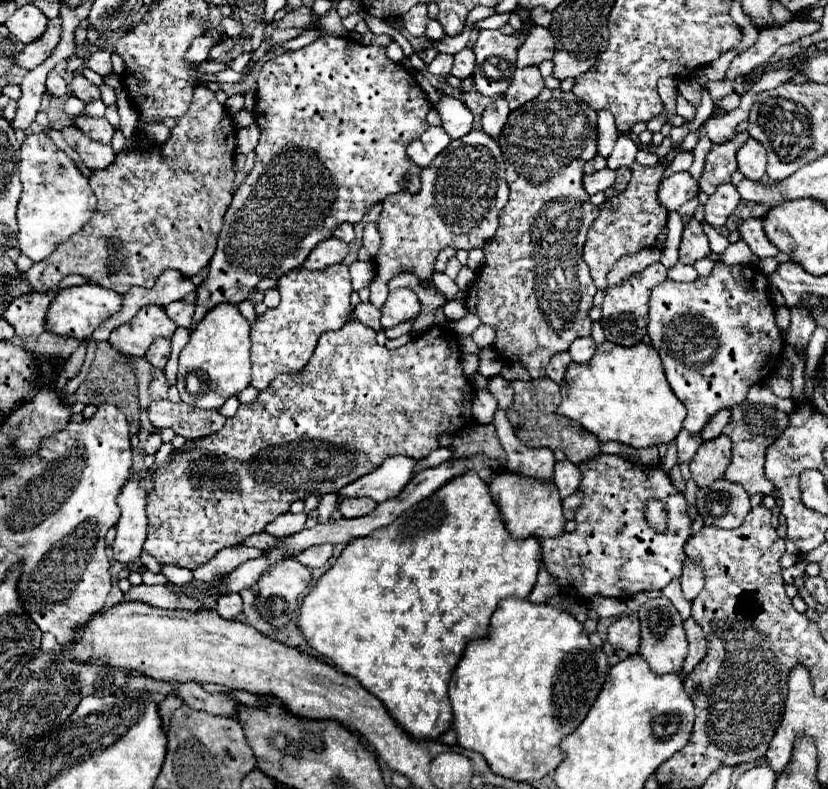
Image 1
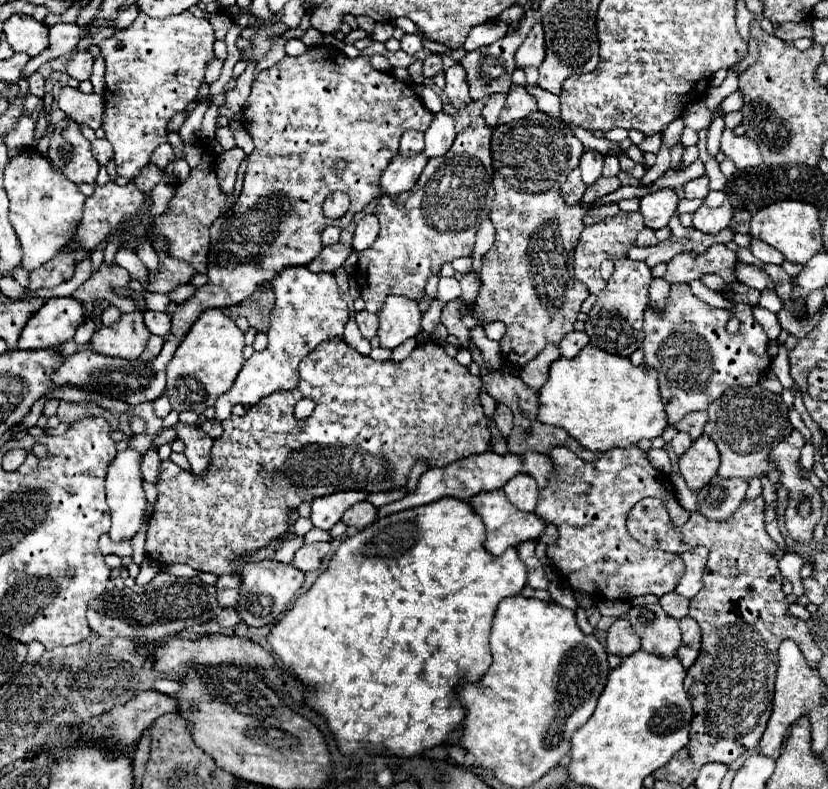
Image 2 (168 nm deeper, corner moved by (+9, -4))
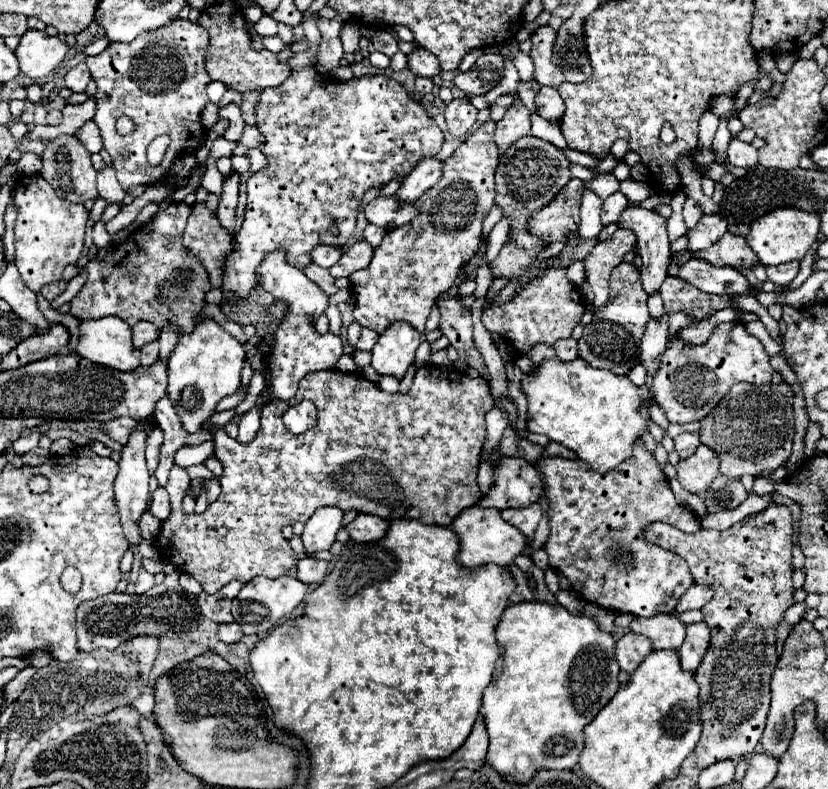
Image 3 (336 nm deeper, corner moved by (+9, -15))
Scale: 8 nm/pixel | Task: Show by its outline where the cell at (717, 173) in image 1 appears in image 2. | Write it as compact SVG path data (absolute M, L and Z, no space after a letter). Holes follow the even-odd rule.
M703 175L699 179L687 181L683 189L685 189L685 199L697 199L697 197L703 199L709 193L709 179Z

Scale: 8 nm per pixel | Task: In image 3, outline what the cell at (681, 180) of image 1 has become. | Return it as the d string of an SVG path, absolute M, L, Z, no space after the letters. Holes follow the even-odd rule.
M625 208L619 218L621 228L629 228L637 236L637 250L643 260L641 278L647 294L659 290L667 278L667 262L671 256L667 240L667 218L655 210Z

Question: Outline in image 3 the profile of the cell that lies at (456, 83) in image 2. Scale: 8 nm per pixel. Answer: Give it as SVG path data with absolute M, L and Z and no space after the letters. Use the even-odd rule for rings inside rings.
M455 98L445 106L445 120L449 134L461 138L473 128L477 120L477 108L469 102L469 98Z

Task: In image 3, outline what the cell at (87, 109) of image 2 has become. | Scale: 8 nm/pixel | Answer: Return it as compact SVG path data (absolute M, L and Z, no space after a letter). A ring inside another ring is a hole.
M93 120L85 122L85 124L75 132L75 136L81 140L81 144L83 144L89 152L99 152L99 150L103 148L101 136L99 136L99 128L97 128L97 124L95 124Z

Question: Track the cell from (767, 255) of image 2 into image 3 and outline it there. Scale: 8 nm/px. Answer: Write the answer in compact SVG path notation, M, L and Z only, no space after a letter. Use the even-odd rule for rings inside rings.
M799 262L793 264L779 264L779 266L765 266L767 278L779 286L787 286L799 272Z

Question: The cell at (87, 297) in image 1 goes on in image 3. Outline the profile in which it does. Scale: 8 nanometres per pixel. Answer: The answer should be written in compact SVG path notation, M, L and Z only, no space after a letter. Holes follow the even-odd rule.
M51 324L47 328L47 332L29 336L13 352L9 352L1 360L1 368L13 370L13 368L25 366L29 362L55 356L55 354L63 352L67 348L67 344L69 344L69 330L63 324Z

